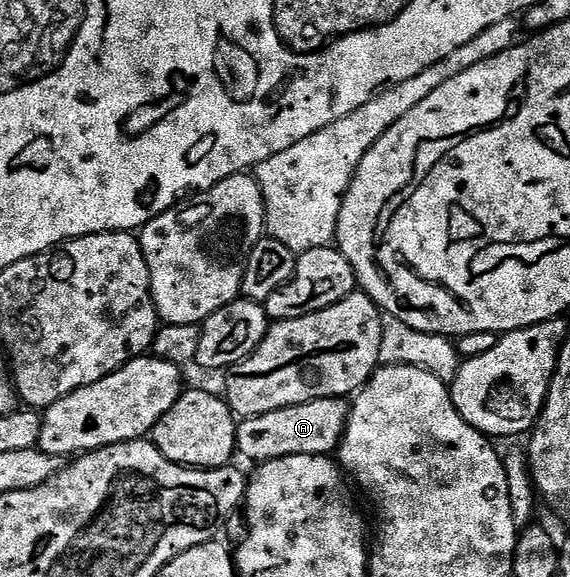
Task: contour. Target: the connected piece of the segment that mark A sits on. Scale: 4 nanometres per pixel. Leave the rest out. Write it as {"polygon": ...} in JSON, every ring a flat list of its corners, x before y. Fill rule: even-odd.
{"polygon":[[331,396,286,406,270,414,250,416,239,421,236,446,239,455,263,462,287,456,328,456,339,449,348,425,350,404,347,399]]}

